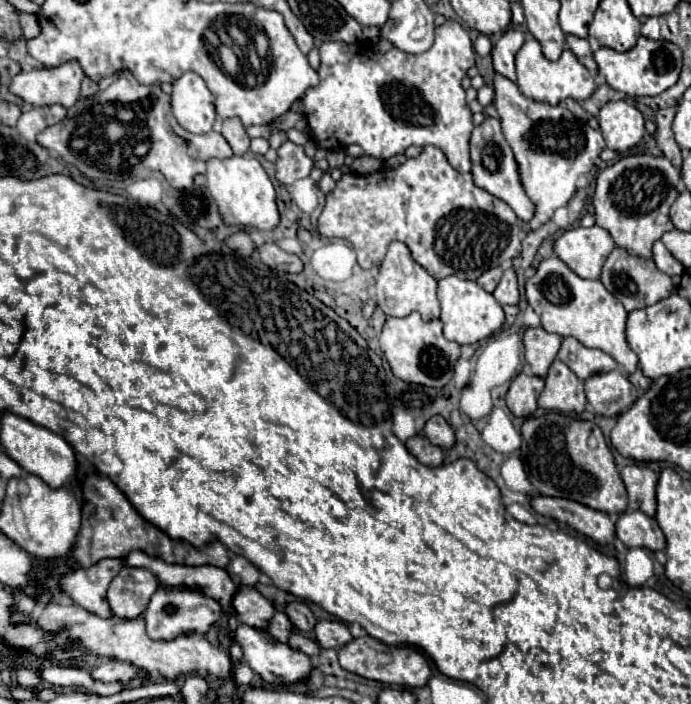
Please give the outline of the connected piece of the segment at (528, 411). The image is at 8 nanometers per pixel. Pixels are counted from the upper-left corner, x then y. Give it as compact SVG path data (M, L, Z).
M520 373L512 379L510 389L506 393L506 405L516 417L528 417L536 411L538 395L544 387L544 379L536 375Z

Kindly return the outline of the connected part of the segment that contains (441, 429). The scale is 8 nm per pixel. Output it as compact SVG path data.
M434 415L426 421L424 425L424 435L428 437L430 443L442 447L442 449L448 449L454 445L454 431L452 427L444 421L444 417L440 415Z

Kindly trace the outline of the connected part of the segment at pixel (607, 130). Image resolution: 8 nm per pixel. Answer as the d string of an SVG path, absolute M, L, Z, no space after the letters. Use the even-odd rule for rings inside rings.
M624 99L608 101L598 113L598 123L606 145L614 151L626 151L644 137L642 113Z

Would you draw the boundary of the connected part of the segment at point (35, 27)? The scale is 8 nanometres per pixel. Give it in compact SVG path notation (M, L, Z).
M18 11L18 17L20 17L20 25L22 25L22 31L24 31L24 37L26 37L26 39L36 37L38 31L40 31L40 25L38 25L36 15L30 15L30 13L22 13L22 11Z

